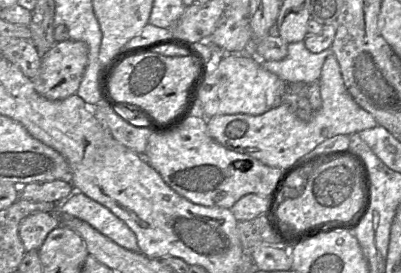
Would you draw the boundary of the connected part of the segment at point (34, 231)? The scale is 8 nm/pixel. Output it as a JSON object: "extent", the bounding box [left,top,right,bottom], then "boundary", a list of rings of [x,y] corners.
{"extent":[19,212,59,252],"boundary":[[[37,212],[25,217],[19,224],[19,236],[26,252],[38,251],[47,235],[59,224],[54,213]]]}

